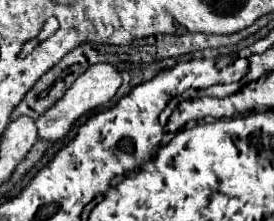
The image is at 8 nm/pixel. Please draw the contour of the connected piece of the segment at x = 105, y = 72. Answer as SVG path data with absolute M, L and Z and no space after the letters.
M94 64L90 66L72 86L70 90L66 90L66 94L54 104L48 108L46 114L42 114L38 120L36 120L36 126L38 126L38 138L40 140L46 140L50 144L54 142L60 142L66 138L66 134L70 132L72 124L84 116L86 112L90 112L92 108L98 108L98 106L104 106L112 100L112 96L116 94L116 90L120 88L122 84L122 78L116 70L116 66L112 64Z

